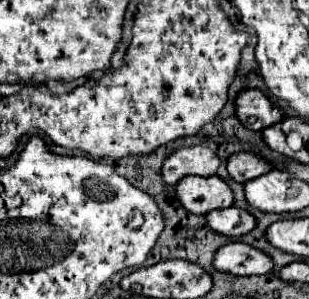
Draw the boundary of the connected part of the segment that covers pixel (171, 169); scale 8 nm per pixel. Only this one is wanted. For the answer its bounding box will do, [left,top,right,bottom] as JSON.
[161,146,219,186]

